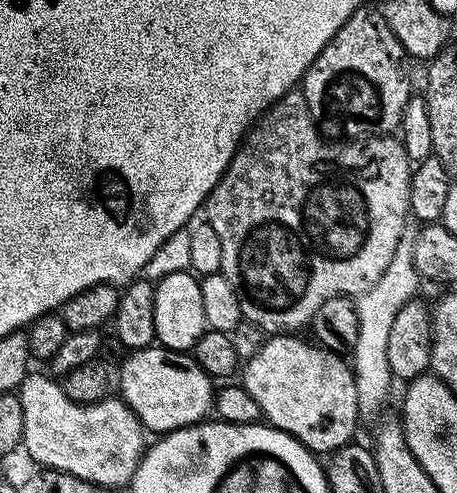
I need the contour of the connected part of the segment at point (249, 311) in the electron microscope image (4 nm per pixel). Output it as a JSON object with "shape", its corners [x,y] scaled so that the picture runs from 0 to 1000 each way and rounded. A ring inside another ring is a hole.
{"shape":[[[646,178],[611,205],[602,207],[545,264],[530,282],[503,337],[486,351],[486,361],[468,375],[464,389],[446,412],[446,446],[464,454],[464,465],[481,477],[486,511],[484,554],[499,560],[508,584],[516,584],[516,600],[525,606],[525,633],[536,651],[560,657],[591,682],[626,682],[652,667],[676,663],[691,641],[691,625],[709,617],[709,609],[726,609],[726,600],[755,596],[781,600],[796,594],[832,560],[840,560],[840,544],[858,529],[858,511],[867,511],[867,495],[875,495],[880,477],[891,473],[897,416],[893,414],[893,381],[897,379],[897,347],[902,331],[877,286],[862,276],[805,280],[792,284],[716,284],[700,270],[700,258],[678,231],[674,211],[665,203],[659,181]]]}

